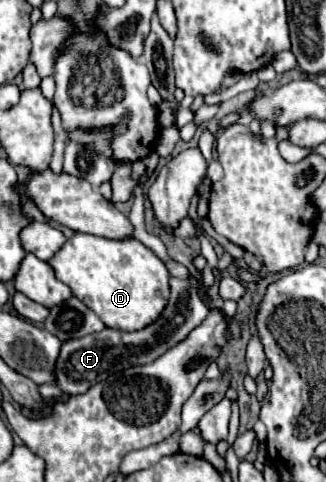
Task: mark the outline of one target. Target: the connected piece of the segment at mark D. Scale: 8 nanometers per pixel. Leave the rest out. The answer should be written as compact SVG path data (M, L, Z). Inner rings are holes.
M75 233L49 261L57 279L71 287L97 317L111 329L139 331L155 323L169 301L169 271L153 251L137 239L101 239L97 235Z

